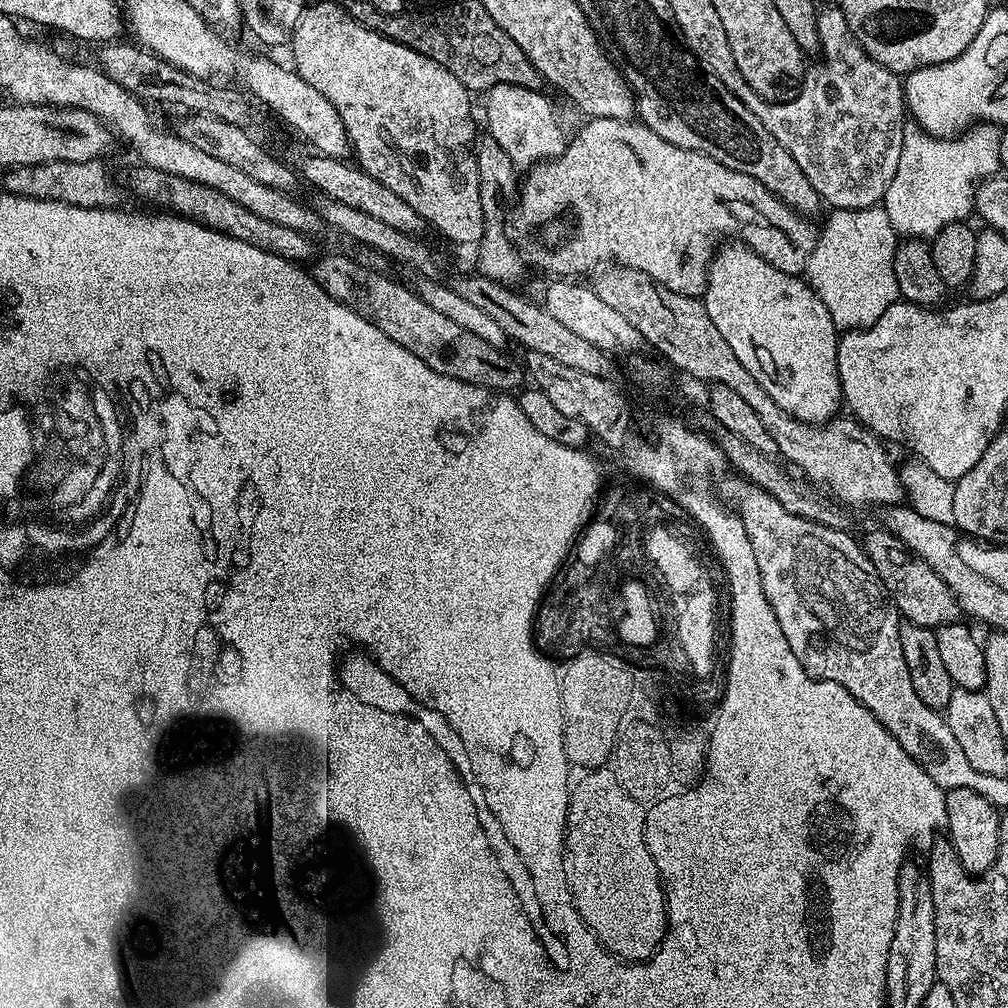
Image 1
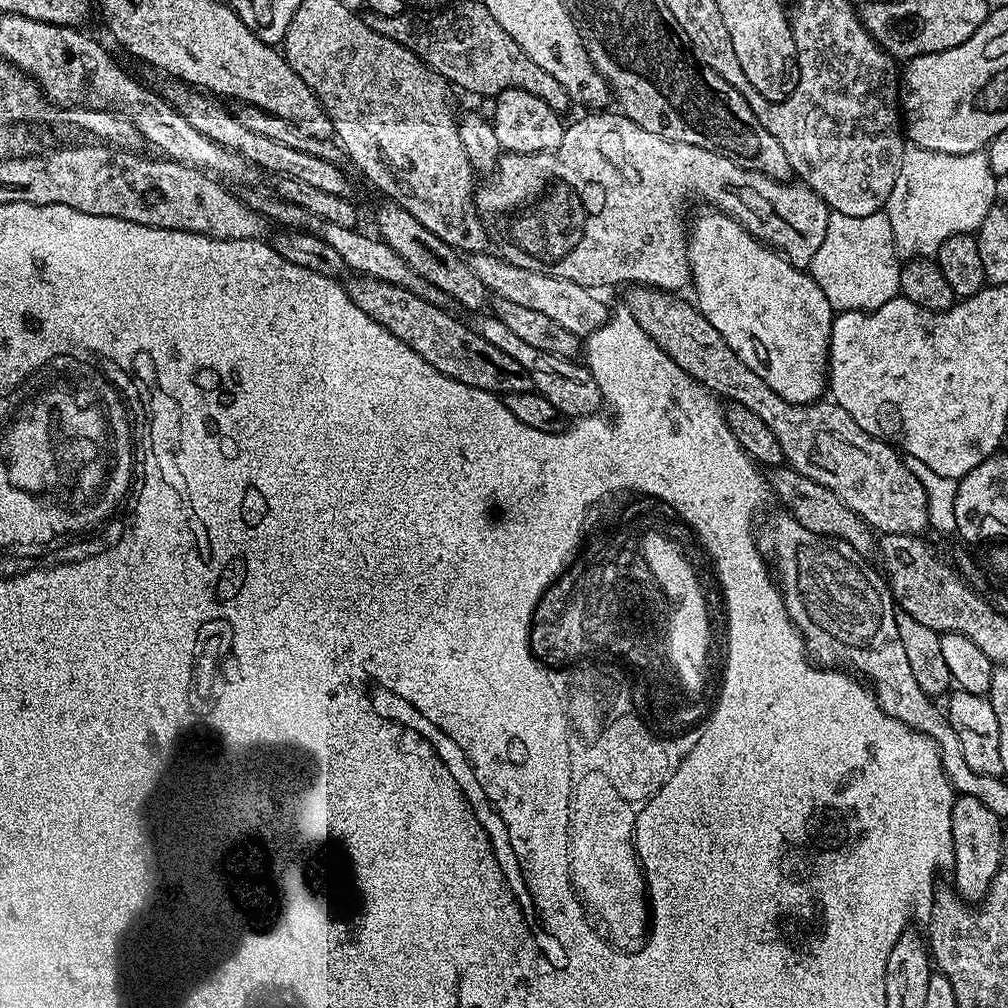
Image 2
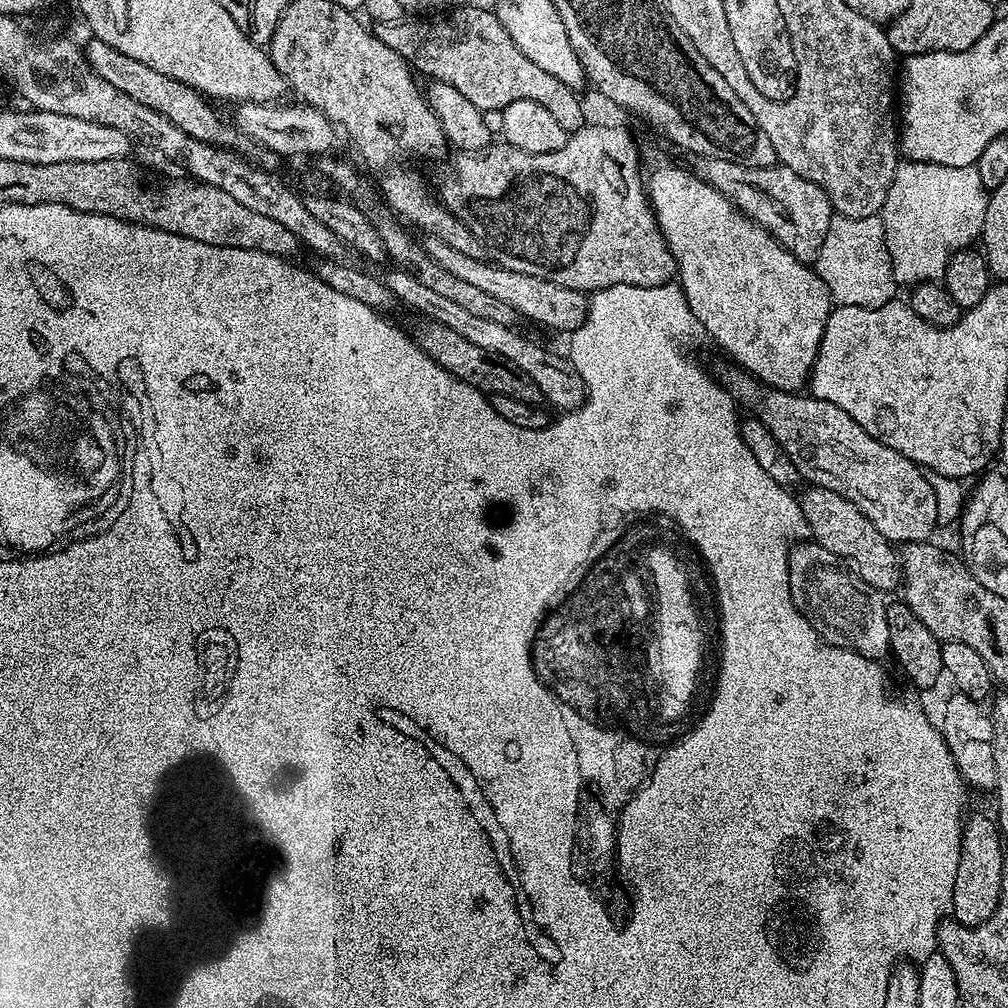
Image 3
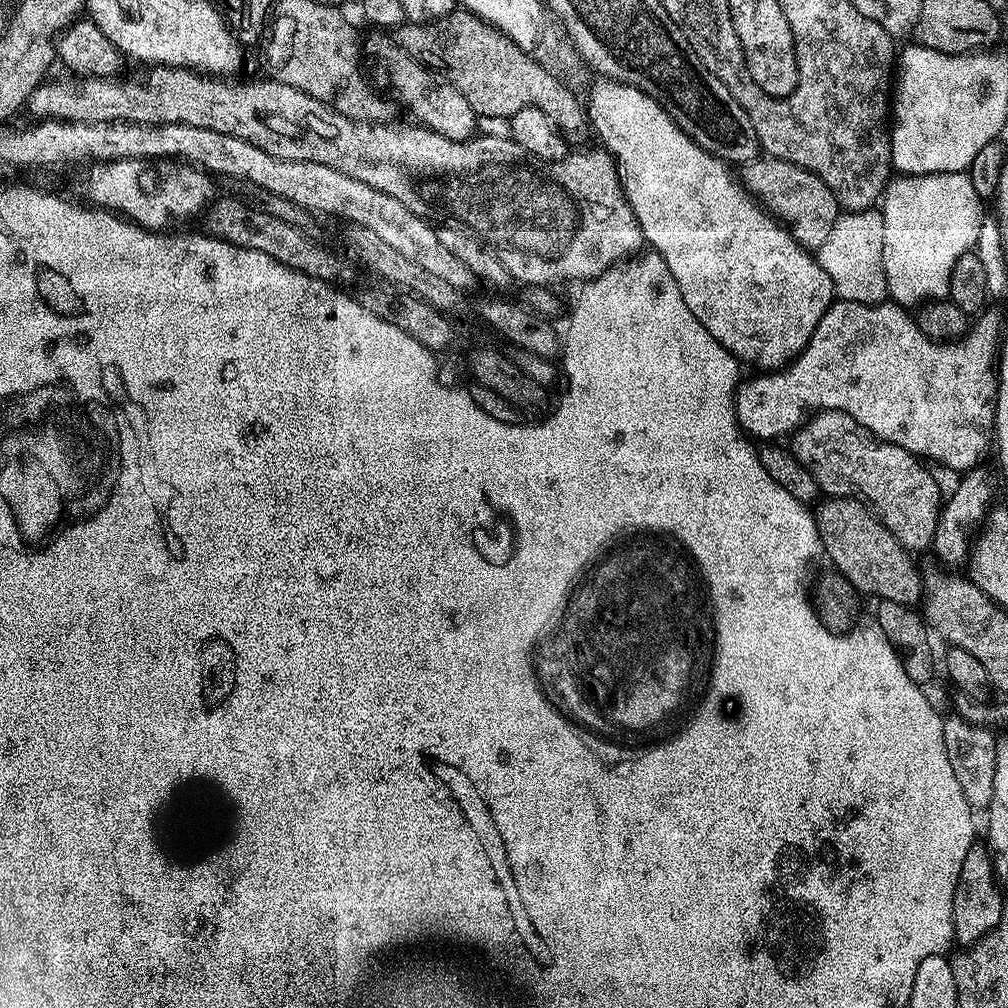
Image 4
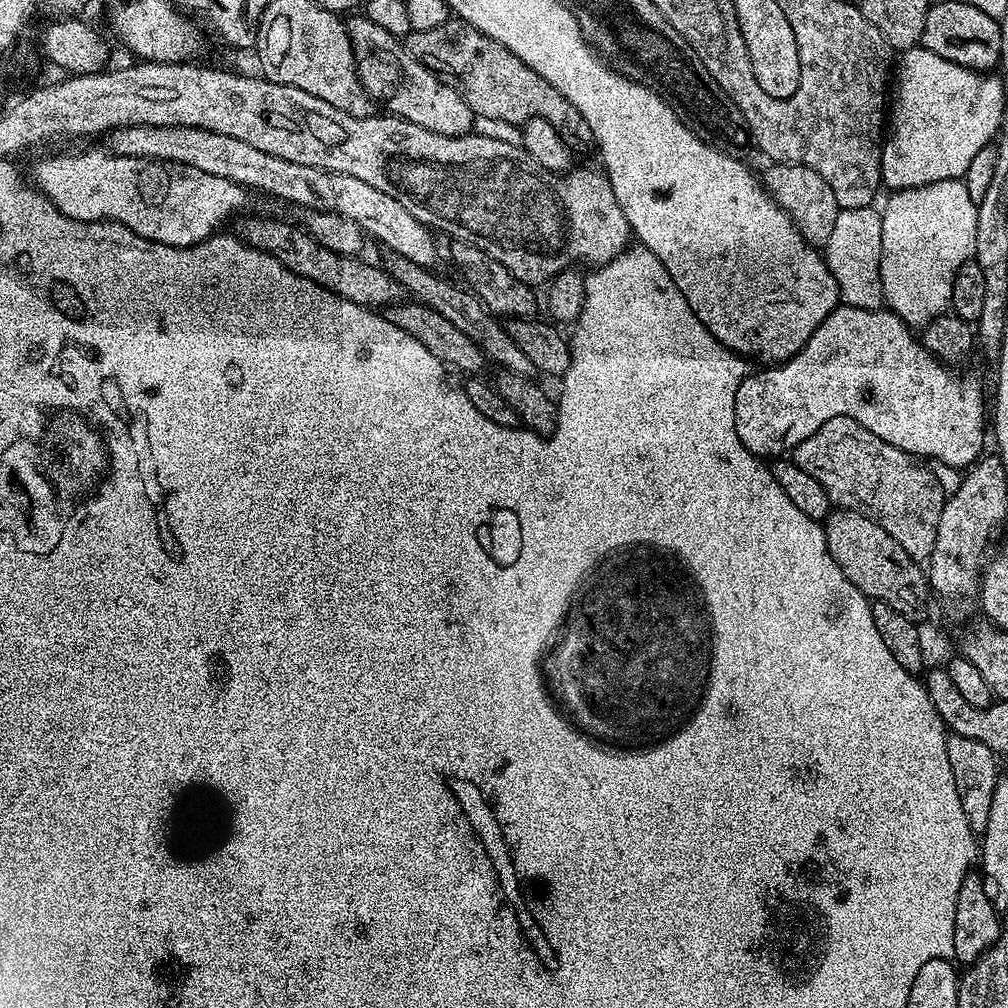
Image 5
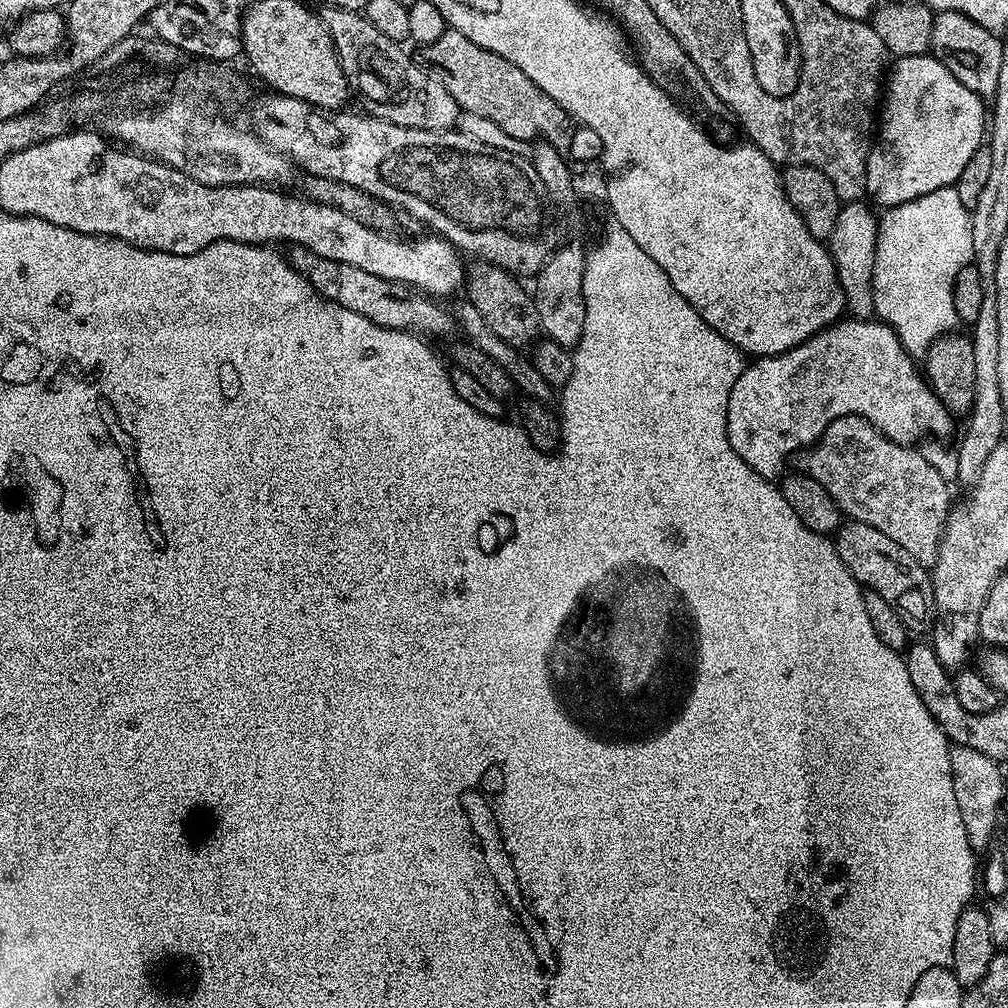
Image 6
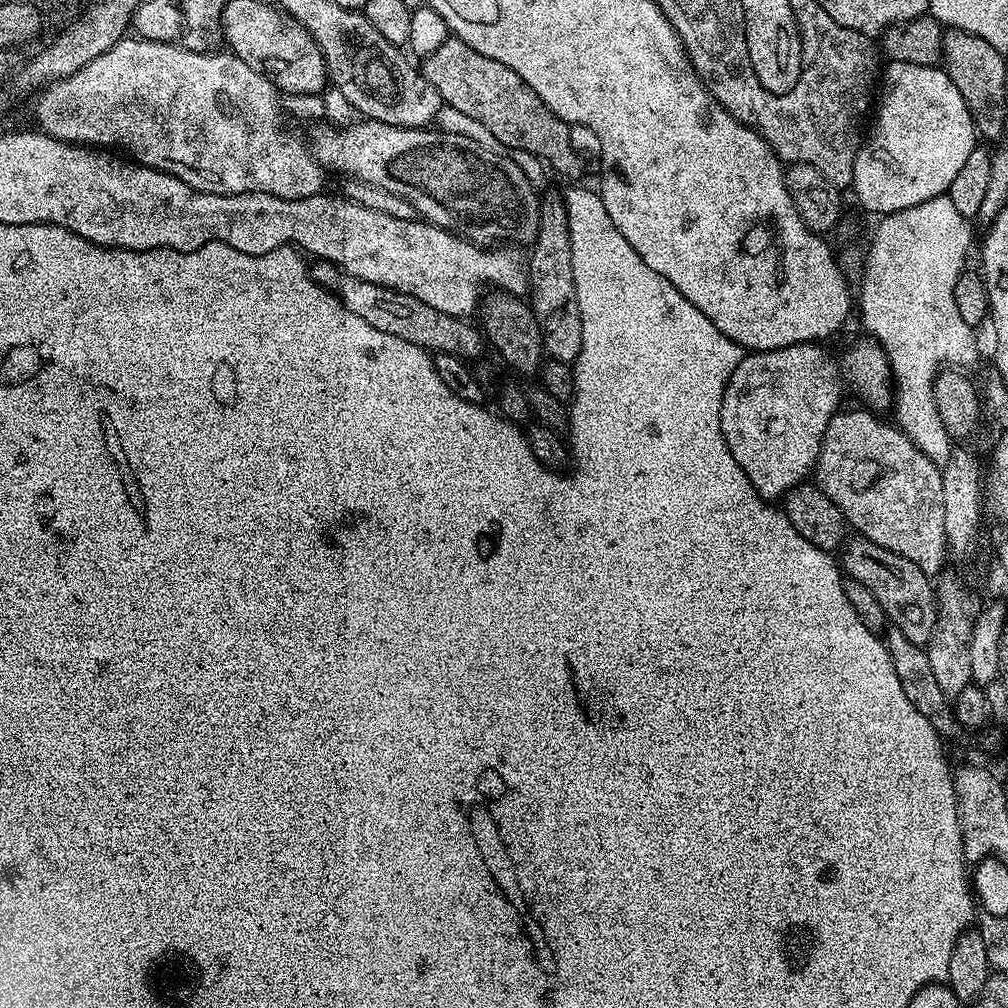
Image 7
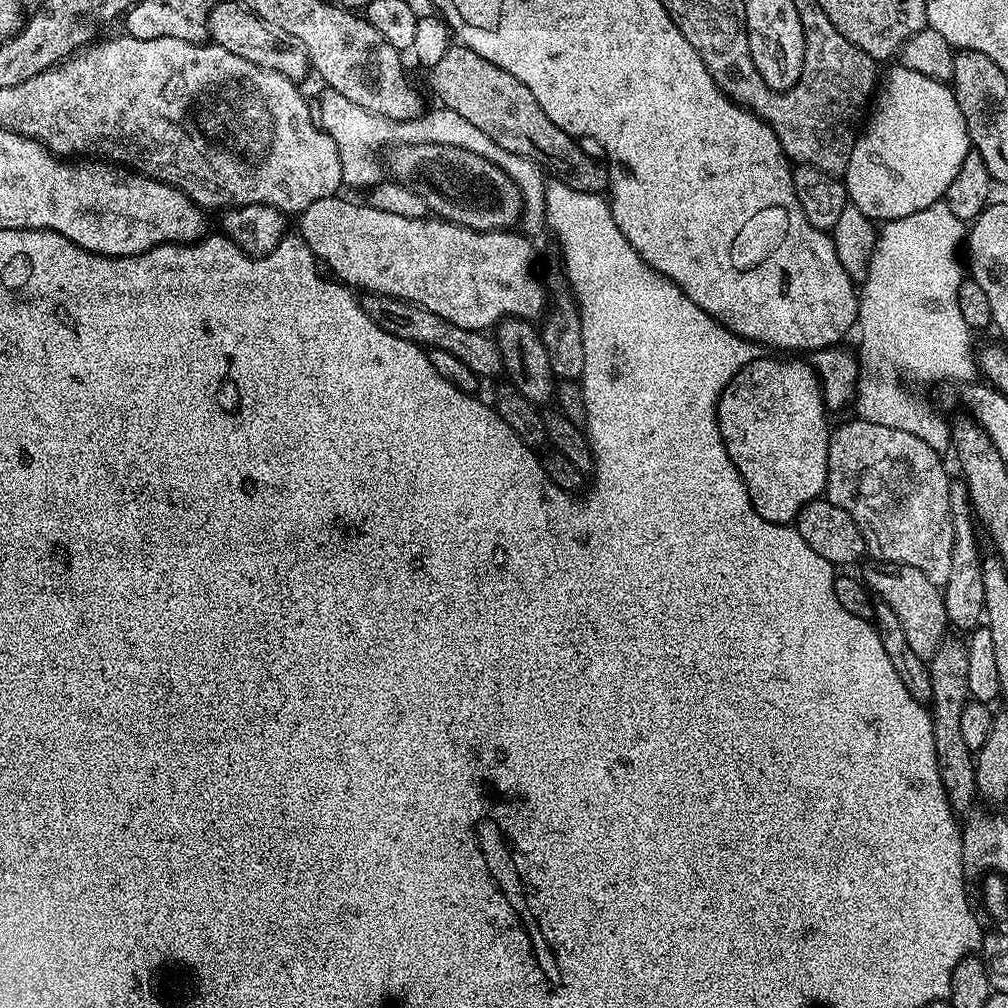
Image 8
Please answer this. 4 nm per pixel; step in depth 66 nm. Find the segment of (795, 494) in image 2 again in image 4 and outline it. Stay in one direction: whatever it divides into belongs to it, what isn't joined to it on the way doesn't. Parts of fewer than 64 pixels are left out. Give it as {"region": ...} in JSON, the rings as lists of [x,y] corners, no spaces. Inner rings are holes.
{"region":[[[833,496],[821,499],[815,505],[814,515],[823,555],[828,555],[829,562],[836,567],[833,569],[850,581],[857,593],[876,596],[877,601],[902,602],[909,606],[921,603],[922,574],[912,561],[915,560],[913,553],[900,545],[898,538],[880,524],[865,504],[851,496]]]}

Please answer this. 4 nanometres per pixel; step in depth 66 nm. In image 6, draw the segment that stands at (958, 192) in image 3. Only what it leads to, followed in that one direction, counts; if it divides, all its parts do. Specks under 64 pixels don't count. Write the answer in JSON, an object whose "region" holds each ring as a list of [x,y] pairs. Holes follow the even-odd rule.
{"region":[[[955,187],[939,188],[922,198],[902,202],[887,209],[879,217],[877,250],[873,266],[873,310],[875,319],[889,324],[898,334],[902,346],[909,356],[920,358],[937,340],[947,337],[958,328],[954,310],[954,278],[958,270],[973,263],[970,210],[962,206]]]}

